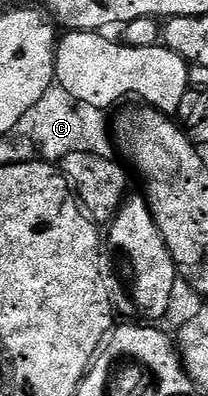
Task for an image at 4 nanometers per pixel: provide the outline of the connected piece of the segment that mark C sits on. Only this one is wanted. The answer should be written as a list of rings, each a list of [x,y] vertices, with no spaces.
[[[53,87],[30,107],[30,111],[24,116],[23,124],[28,125],[26,136],[36,145],[36,152],[43,160],[49,163],[60,163],[66,155],[102,155],[113,156],[114,133],[110,128],[110,117],[105,110],[98,107],[90,107],[90,103],[81,103],[74,99],[70,91],[59,87]]]

